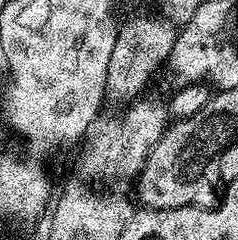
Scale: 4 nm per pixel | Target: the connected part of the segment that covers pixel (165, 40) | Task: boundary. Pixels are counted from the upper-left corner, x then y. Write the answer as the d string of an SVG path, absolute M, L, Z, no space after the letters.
M130 16L118 26L116 46L112 46L112 58L108 58L108 78L106 79L105 103L111 109L121 110L127 104L133 104L143 95L142 90L150 78L165 65L172 54L179 29L165 16Z

